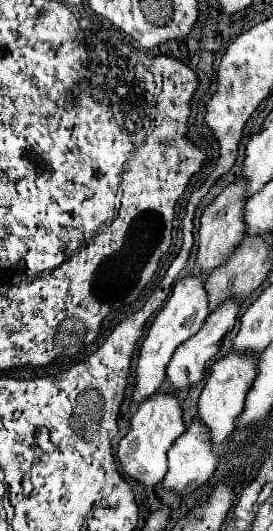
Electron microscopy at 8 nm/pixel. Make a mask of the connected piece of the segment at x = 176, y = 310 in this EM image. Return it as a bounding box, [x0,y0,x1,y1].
[133,273,209,405]

